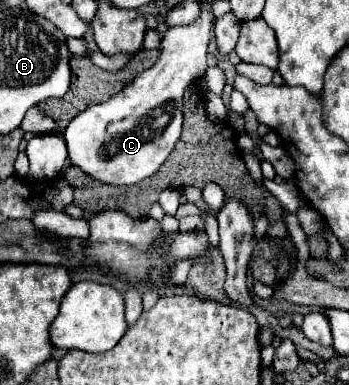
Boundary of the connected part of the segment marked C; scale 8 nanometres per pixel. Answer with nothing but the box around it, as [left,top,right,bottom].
[63,24,209,184]

